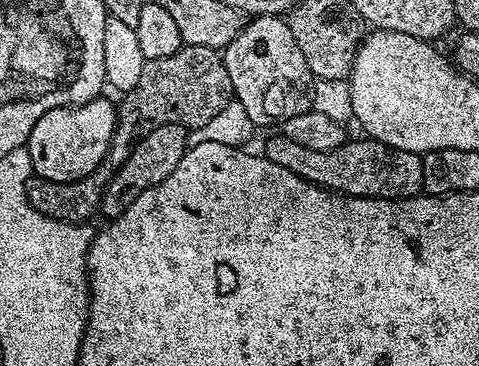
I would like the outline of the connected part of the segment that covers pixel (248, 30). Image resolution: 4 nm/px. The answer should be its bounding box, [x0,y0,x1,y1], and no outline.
[222,16,314,126]

